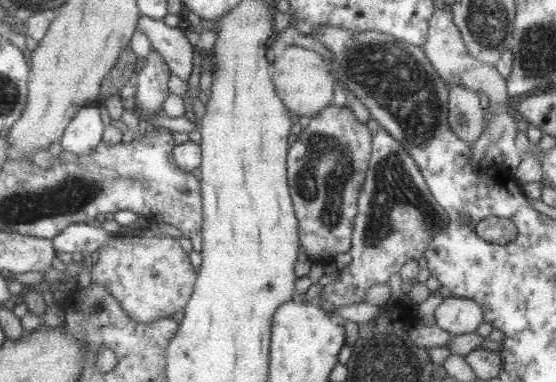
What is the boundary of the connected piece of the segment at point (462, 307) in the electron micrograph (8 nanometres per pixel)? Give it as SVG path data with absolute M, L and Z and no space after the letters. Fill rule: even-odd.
M446 297L434 309L435 325L452 335L475 332L482 323L482 308L466 298Z

